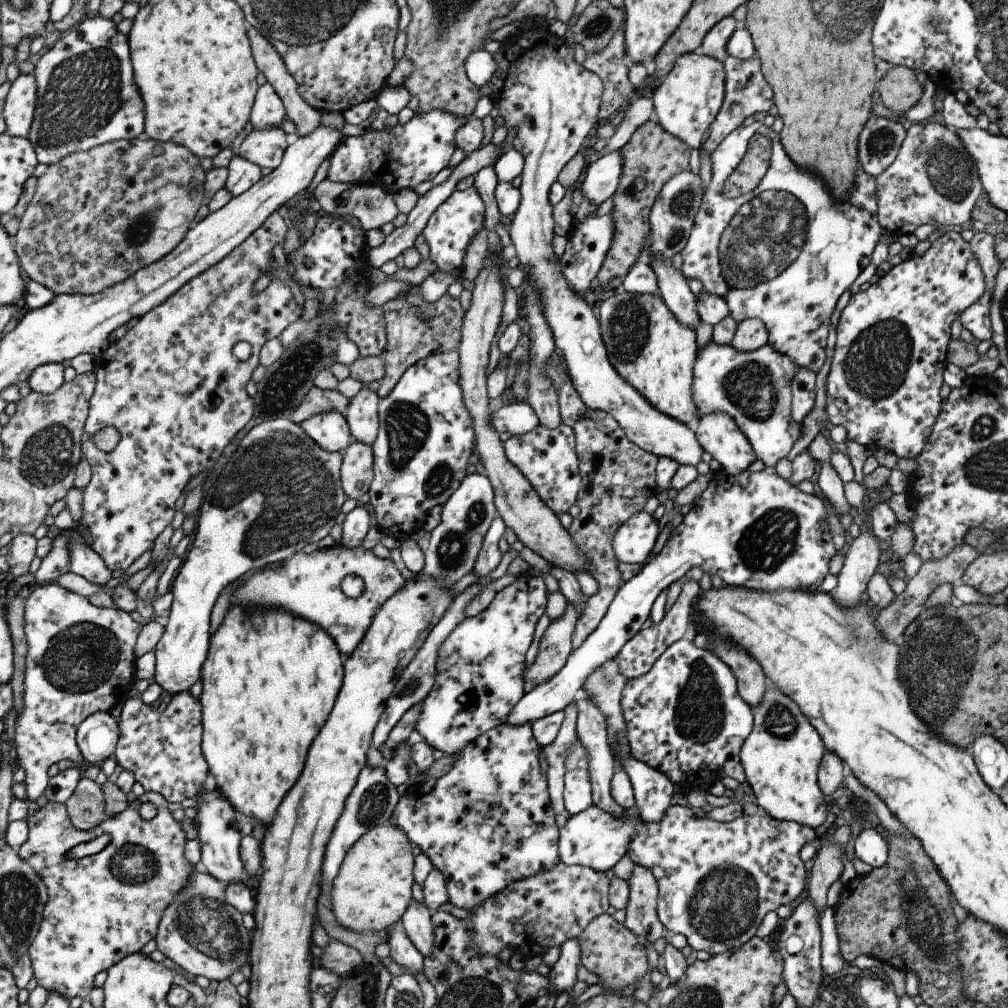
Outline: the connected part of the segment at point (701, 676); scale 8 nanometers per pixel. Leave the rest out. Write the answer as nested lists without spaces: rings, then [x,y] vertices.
[[[683,636],[670,644],[645,674],[627,679],[620,704],[630,755],[664,774],[683,792],[706,790],[710,784],[720,781],[724,776],[737,780],[738,784],[746,780],[739,751],[742,742],[751,732],[753,709],[738,695],[731,669],[690,637]]]

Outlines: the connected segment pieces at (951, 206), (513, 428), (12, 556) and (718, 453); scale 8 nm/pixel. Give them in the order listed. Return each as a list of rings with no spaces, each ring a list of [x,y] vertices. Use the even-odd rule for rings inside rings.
[[[937,121],[911,124],[906,130],[893,162],[875,178],[876,217],[883,233],[893,236],[911,234],[918,226],[951,224],[967,226],[971,209],[982,191],[975,163],[960,143],[955,130]]]
[[[513,402],[492,410],[488,421],[497,434],[510,432],[515,436],[525,434],[538,425],[536,412],[529,405]]]
[[[19,533],[11,540],[5,553],[9,572],[13,576],[23,576],[29,572],[29,566],[37,556],[37,540],[33,533]]]
[[[726,414],[702,416],[694,433],[702,450],[708,452],[727,475],[742,473],[756,459],[750,442]]]

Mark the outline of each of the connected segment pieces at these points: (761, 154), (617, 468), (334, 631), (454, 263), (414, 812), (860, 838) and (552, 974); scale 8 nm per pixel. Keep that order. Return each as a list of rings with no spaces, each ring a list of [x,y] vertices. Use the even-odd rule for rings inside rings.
[[[755,133],[748,140],[747,149],[735,170],[724,180],[721,196],[724,199],[751,192],[766,173],[770,161],[770,140]]]
[[[611,415],[598,421],[579,419],[571,428],[574,432],[574,451],[580,476],[575,501],[579,513],[565,529],[578,550],[584,554],[588,561],[588,572],[596,580],[596,591],[586,597],[582,613],[574,626],[570,645],[575,650],[599,624],[614,594],[623,583],[611,541],[617,528],[637,511],[643,511],[645,502],[655,494],[657,485],[654,468],[659,456],[629,442]]]
[[[335,544],[330,548],[317,549],[309,554],[295,553],[287,559],[287,562],[283,562],[283,566],[253,574],[247,582],[243,582],[235,590],[235,594],[232,594],[229,600],[231,605],[259,604],[259,606],[285,608],[321,626],[333,638],[337,650],[349,654],[365,634],[375,611],[404,584],[405,581],[399,570],[389,557],[378,558],[373,555],[371,549],[361,546],[348,549]],[[349,574],[359,576],[365,582],[364,590],[357,598],[347,598],[339,590],[341,580]]]
[[[471,186],[463,191],[453,191],[449,196],[435,209],[431,214],[425,226],[422,228],[421,234],[425,238],[429,247],[428,257],[437,264],[437,269],[441,272],[447,271],[453,276],[461,274],[461,258],[469,239],[481,228],[484,222],[484,204],[477,194],[477,191]]]
[[[501,723],[495,728],[484,732],[481,736],[475,738],[472,743],[469,743],[465,748],[455,753],[449,772],[446,772],[443,776],[440,776],[438,779],[423,777],[417,781],[409,782],[401,788],[397,806],[391,813],[388,822],[393,826],[398,826],[405,833],[409,842],[420,848],[420,852],[427,856],[429,862],[432,864],[432,868],[441,873],[445,883],[447,900],[451,906],[466,909],[481,906],[481,903],[486,898],[507,888],[511,883],[533,876],[541,871],[548,871],[559,862],[557,844],[558,828],[553,819],[554,812],[548,795],[546,776],[539,769],[539,760],[537,759],[537,753],[540,751],[541,746],[533,738],[530,724],[525,723],[518,727],[512,727]]]
[[[869,825],[856,836],[853,852],[859,860],[873,868],[879,868],[887,858],[887,840],[877,827]]]
[[[575,937],[564,940],[559,947],[560,955],[557,961],[549,967],[549,972],[545,976],[548,977],[550,984],[548,992],[550,993],[552,987],[555,988],[557,990],[556,997],[562,990],[567,990],[569,993],[577,981],[576,968],[580,963],[580,946]]]

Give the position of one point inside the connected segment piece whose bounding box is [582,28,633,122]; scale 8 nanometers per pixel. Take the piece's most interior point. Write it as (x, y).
(609, 64)

